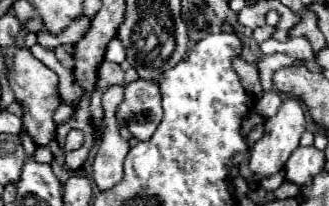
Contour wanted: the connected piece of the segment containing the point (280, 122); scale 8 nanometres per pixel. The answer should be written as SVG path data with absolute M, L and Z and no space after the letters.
M285 99L279 113L275 117L269 117L265 121L265 133L263 139L259 139L249 153L249 169L257 175L257 177L271 177L277 171L281 171L289 159L289 155L299 147L299 139L305 131L305 113L303 107L297 99Z

